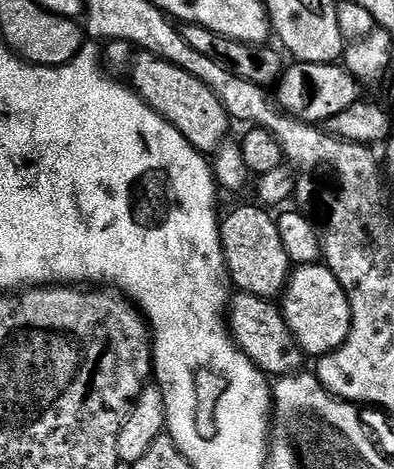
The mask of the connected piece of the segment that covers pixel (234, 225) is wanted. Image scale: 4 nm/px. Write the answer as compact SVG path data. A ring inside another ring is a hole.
M254 203L233 210L227 218L225 216L222 218L219 238L230 284L232 286L235 284L234 288L238 292L275 299L284 292L293 263L289 255L285 255L285 247L279 238L278 220L267 213L270 212L266 208Z

